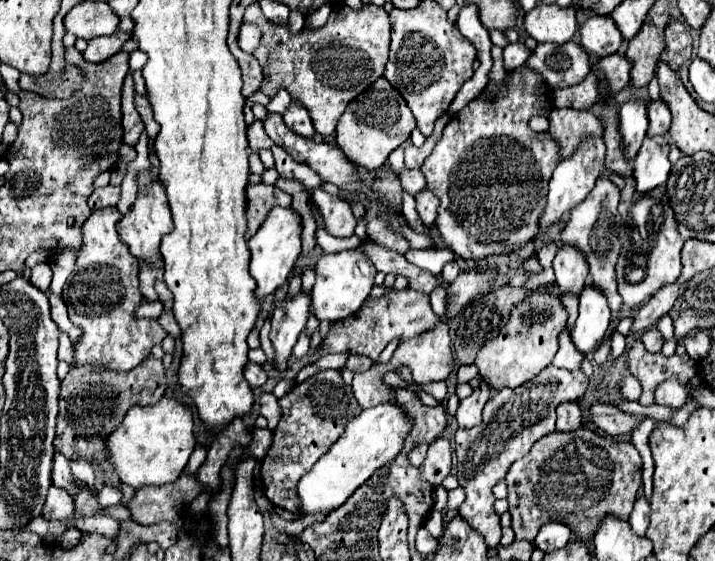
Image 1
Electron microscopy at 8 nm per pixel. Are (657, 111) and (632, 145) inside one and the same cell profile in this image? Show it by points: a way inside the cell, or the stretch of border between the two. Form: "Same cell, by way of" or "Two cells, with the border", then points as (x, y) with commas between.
Two cells, with the border (647, 103), (647, 114), (649, 119), (647, 136)

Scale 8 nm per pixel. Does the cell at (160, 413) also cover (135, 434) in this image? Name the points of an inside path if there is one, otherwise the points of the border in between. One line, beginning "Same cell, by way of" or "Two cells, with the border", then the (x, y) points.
Same cell, by way of (140, 428)

